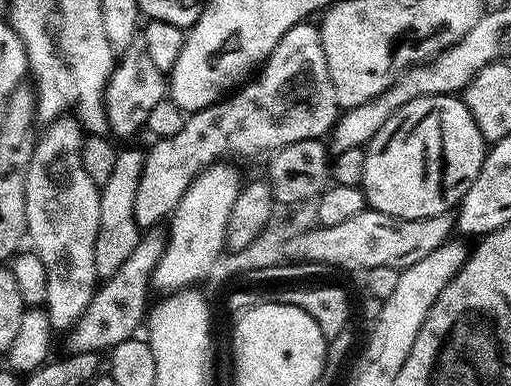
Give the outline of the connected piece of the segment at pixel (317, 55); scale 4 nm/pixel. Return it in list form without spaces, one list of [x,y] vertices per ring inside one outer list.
[[[311,22],[293,26],[253,78],[216,104],[190,113],[172,136],[146,149],[141,186],[137,186],[135,221],[143,230],[160,227],[204,168],[230,160],[262,161],[293,142],[326,137],[340,115],[318,27]]]

